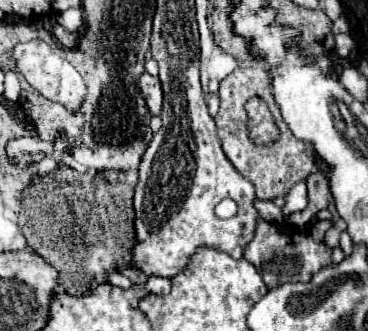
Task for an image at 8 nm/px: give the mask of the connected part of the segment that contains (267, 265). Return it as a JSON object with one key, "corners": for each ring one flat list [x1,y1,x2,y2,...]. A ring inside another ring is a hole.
{"corners":[[263,219,257,221,255,237,245,247,243,257,259,271,259,275,263,277,267,289,275,289,283,283,311,281,311,277,317,275,323,267,333,265,331,249,325,243,315,243,311,239,311,235,285,235,285,233,279,233,279,227,275,223,267,223]]}

